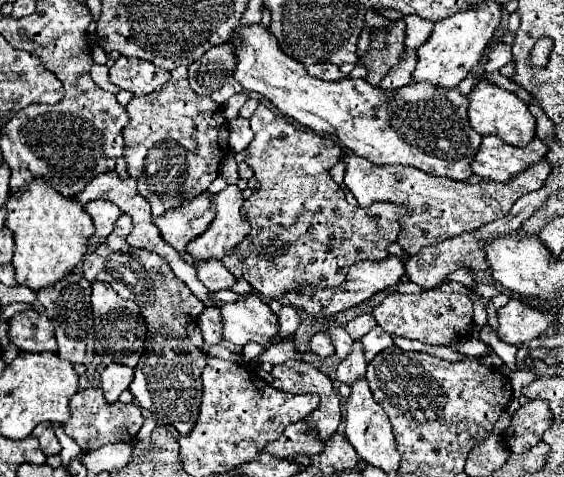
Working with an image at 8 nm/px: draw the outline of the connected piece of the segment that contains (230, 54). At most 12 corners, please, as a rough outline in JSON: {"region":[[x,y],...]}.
{"region":[[212,47],[188,69],[190,87],[220,105],[242,93],[234,49]]}

